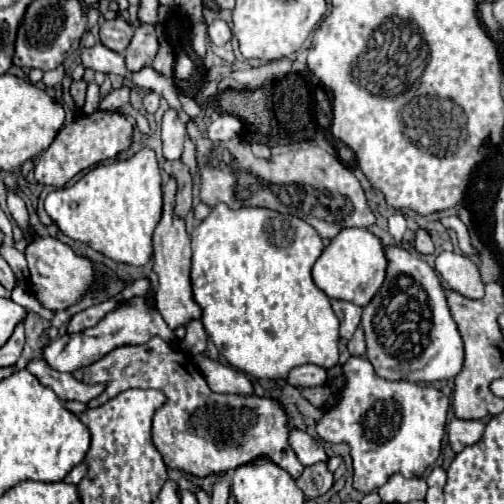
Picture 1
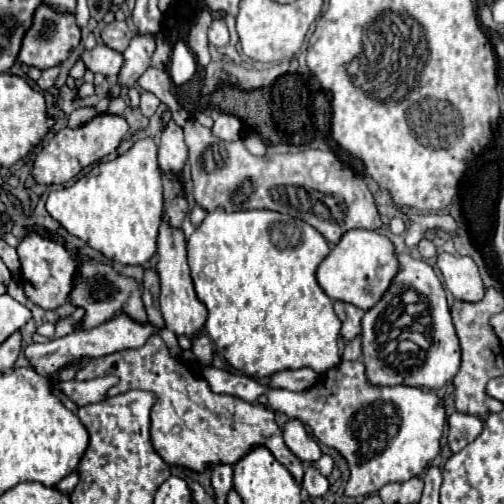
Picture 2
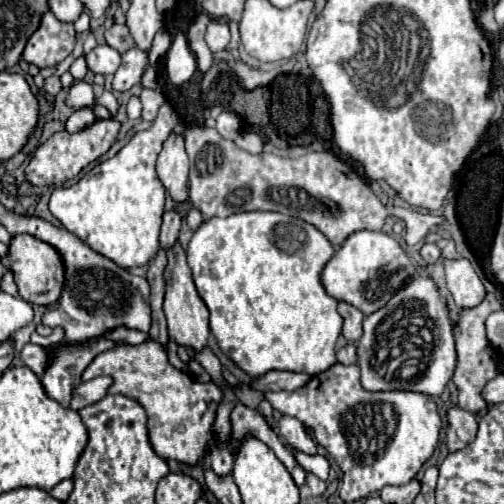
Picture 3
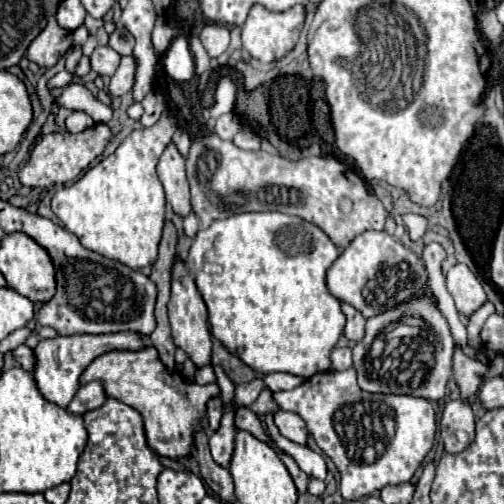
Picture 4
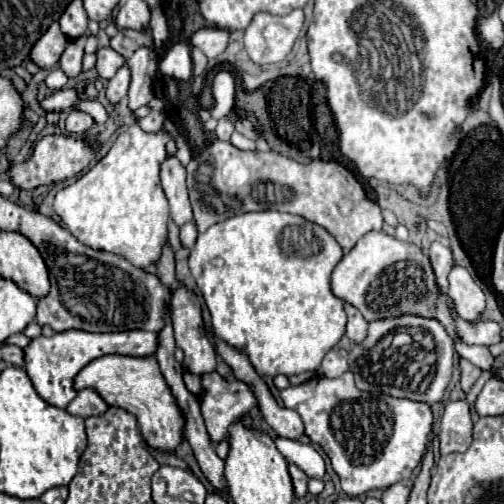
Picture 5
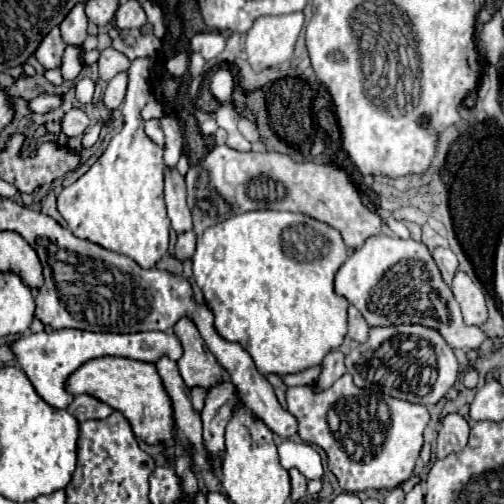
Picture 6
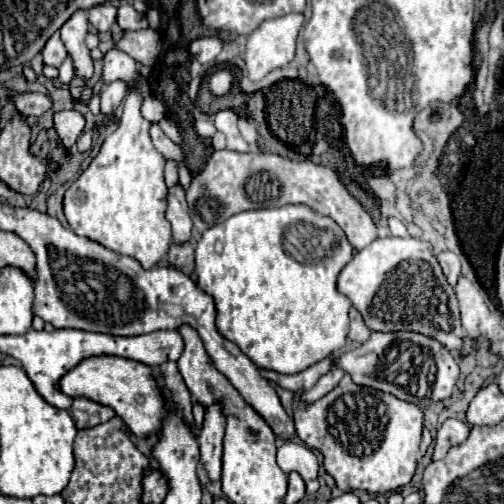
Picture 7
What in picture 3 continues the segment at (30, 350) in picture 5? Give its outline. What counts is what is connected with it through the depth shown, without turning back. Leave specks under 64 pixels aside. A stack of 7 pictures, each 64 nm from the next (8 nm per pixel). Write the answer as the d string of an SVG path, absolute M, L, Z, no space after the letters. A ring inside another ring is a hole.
M100 340L100 342L84 342L78 346L62 346L54 350L52 362L46 368L42 376L44 390L50 398L58 400L64 408L70 406L70 392L78 384L80 374L84 368L92 362L92 358L104 350L114 348L114 342L110 340Z

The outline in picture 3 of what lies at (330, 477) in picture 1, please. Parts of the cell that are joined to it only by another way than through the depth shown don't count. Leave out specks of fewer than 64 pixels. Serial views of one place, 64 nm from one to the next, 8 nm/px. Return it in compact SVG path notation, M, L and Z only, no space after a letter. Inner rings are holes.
M306 474L306 484L310 486L310 492L312 492L312 496L322 496L324 494L324 490L326 490L326 482L324 480L320 480L316 474Z

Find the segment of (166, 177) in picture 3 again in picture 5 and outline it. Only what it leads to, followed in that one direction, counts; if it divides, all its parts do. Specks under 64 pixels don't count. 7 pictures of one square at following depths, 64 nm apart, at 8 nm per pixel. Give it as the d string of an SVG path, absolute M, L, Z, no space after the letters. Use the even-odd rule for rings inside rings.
M166 156L160 166L160 180L170 204L170 214L178 226L192 220L192 208L186 190L186 168L176 156Z

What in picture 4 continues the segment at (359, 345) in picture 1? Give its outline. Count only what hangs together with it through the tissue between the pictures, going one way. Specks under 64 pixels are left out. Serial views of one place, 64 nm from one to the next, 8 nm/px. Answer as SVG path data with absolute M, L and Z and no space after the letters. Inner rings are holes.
M334 348L332 350L332 370L346 370L352 366L352 348Z

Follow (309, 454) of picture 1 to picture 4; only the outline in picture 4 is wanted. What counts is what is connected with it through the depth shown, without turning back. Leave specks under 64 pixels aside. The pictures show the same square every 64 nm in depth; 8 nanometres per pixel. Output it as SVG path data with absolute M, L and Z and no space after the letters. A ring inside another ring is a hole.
M276 410L274 412L274 422L276 422L276 426L278 426L278 430L280 430L282 436L286 436L288 440L292 440L296 444L306 446L306 442L308 442L308 430L306 430L304 420L298 414Z

